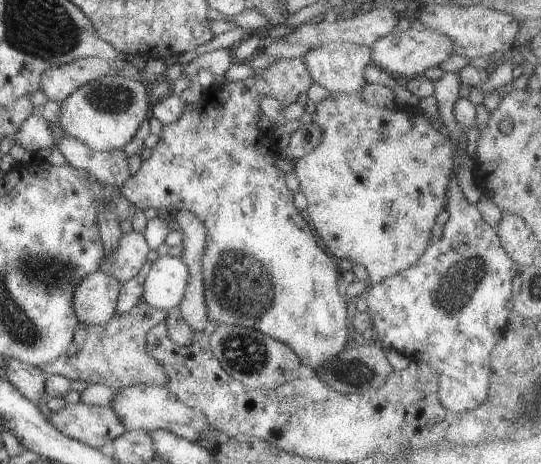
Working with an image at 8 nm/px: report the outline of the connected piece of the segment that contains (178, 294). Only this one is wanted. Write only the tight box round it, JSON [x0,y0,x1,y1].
[141,254,188,314]

